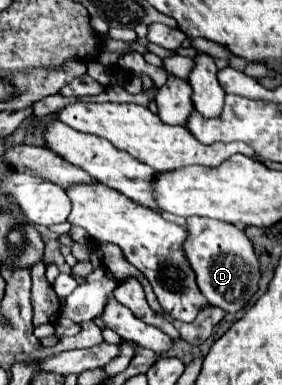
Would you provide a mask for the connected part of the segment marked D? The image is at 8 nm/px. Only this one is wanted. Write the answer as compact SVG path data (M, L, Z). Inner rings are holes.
M193 216L187 220L187 240L183 242L183 252L195 272L197 286L209 304L235 314L257 292L259 264L257 256L253 256L253 244L249 244L249 238L241 228L221 220Z

